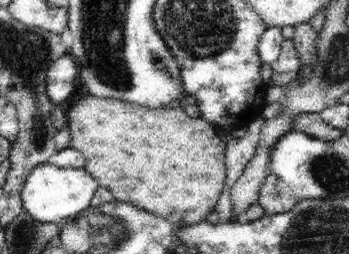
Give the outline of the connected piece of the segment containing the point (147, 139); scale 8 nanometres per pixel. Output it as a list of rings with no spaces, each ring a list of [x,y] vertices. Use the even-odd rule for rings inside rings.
[[[80,97],[70,109],[68,109],[67,128],[70,132],[70,148],[77,149],[82,152],[86,158],[85,170],[96,178],[100,187],[108,188],[112,192],[114,200],[120,203],[130,203],[133,207],[144,209],[156,216],[163,217],[170,221],[175,228],[184,228],[185,226],[197,225],[207,219],[208,215],[214,211],[216,201],[222,193],[224,180],[226,179],[226,156],[225,144],[218,131],[209,123],[206,123],[201,118],[189,117],[184,112],[184,107],[162,109],[162,111],[153,111],[150,109],[136,109],[136,105],[128,105],[128,101],[96,101],[96,97]]]

